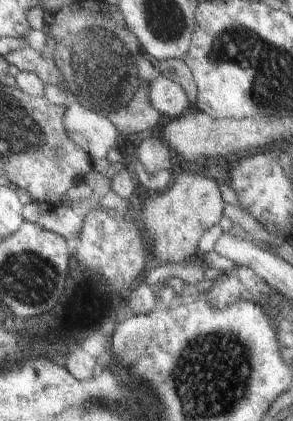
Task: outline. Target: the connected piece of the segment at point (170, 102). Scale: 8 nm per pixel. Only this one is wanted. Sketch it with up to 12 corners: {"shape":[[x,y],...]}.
{"shape":[[165,74],[152,83],[154,107],[172,119],[194,108],[186,87]]}

